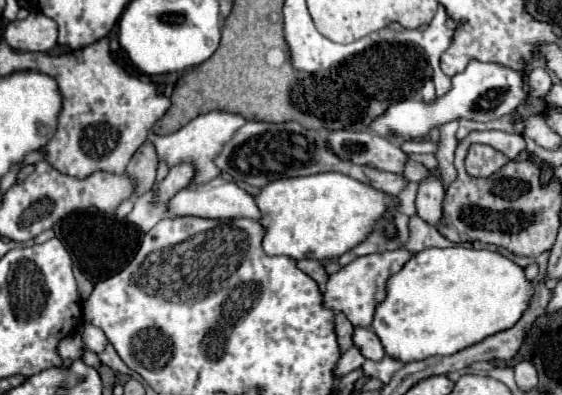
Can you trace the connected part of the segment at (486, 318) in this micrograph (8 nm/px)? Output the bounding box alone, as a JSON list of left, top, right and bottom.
[371,247,533,363]

